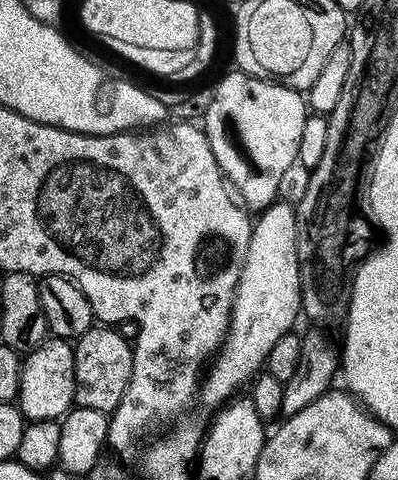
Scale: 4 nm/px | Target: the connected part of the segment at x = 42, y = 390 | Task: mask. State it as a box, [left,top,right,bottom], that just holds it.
[16,336,75,423]

